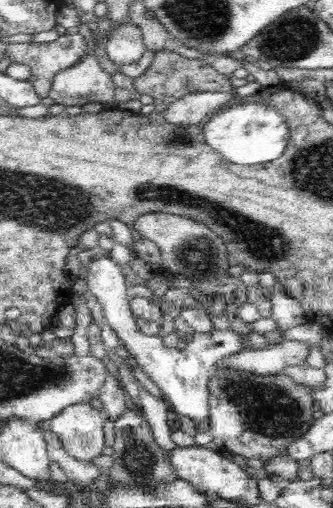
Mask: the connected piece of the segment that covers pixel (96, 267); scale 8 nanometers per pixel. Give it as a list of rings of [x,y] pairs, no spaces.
[[[91,255],[91,261],[87,263],[86,283],[90,293],[103,306],[104,322],[115,331],[115,335],[121,341],[121,346],[127,353],[134,356],[137,365],[162,391],[161,399],[169,404],[171,411],[191,417],[195,420],[197,429],[207,431],[210,394],[208,383],[213,377],[212,367],[222,357],[247,350],[249,347],[247,338],[241,337],[232,330],[215,329],[213,333],[194,332],[187,338],[188,345],[182,350],[167,347],[159,337],[145,335],[139,330],[130,308],[125,275],[115,261],[101,255]]]

